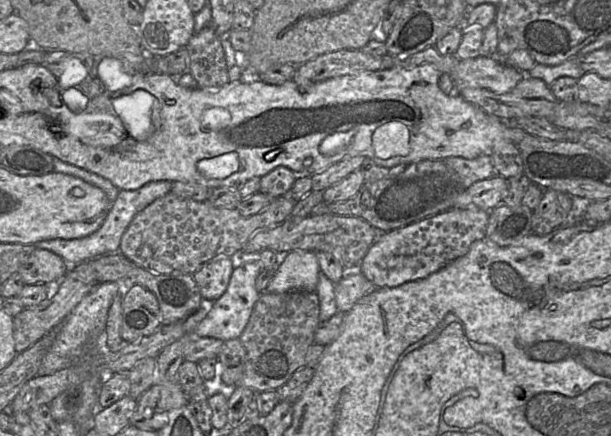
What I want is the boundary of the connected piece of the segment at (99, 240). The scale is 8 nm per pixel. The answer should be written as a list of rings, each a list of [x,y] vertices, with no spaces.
[[[159,180],[148,182],[136,190],[121,190],[111,203],[106,219],[97,231],[83,238],[40,241],[34,245],[35,249],[52,251],[60,256],[68,266],[76,266],[106,253],[118,252],[122,235],[133,218],[156,199],[169,193],[171,187],[171,181]]]

